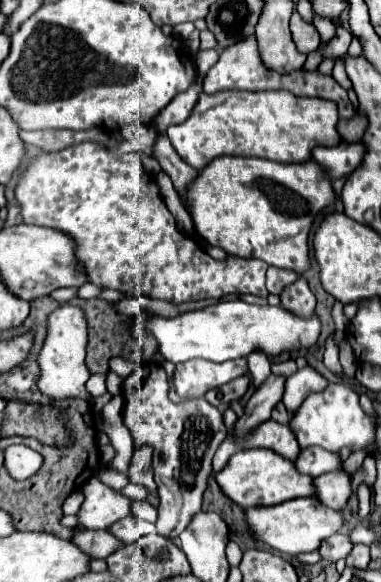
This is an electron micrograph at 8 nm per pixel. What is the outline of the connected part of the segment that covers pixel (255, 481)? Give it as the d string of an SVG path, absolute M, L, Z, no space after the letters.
M263 448L239 450L229 458L227 466L215 478L225 496L229 496L233 502L237 502L243 508L275 506L277 502L287 502L291 498L315 494L311 476L299 474L299 470L295 470L295 464L291 460L283 458L281 454L275 454L273 450L263 450Z

